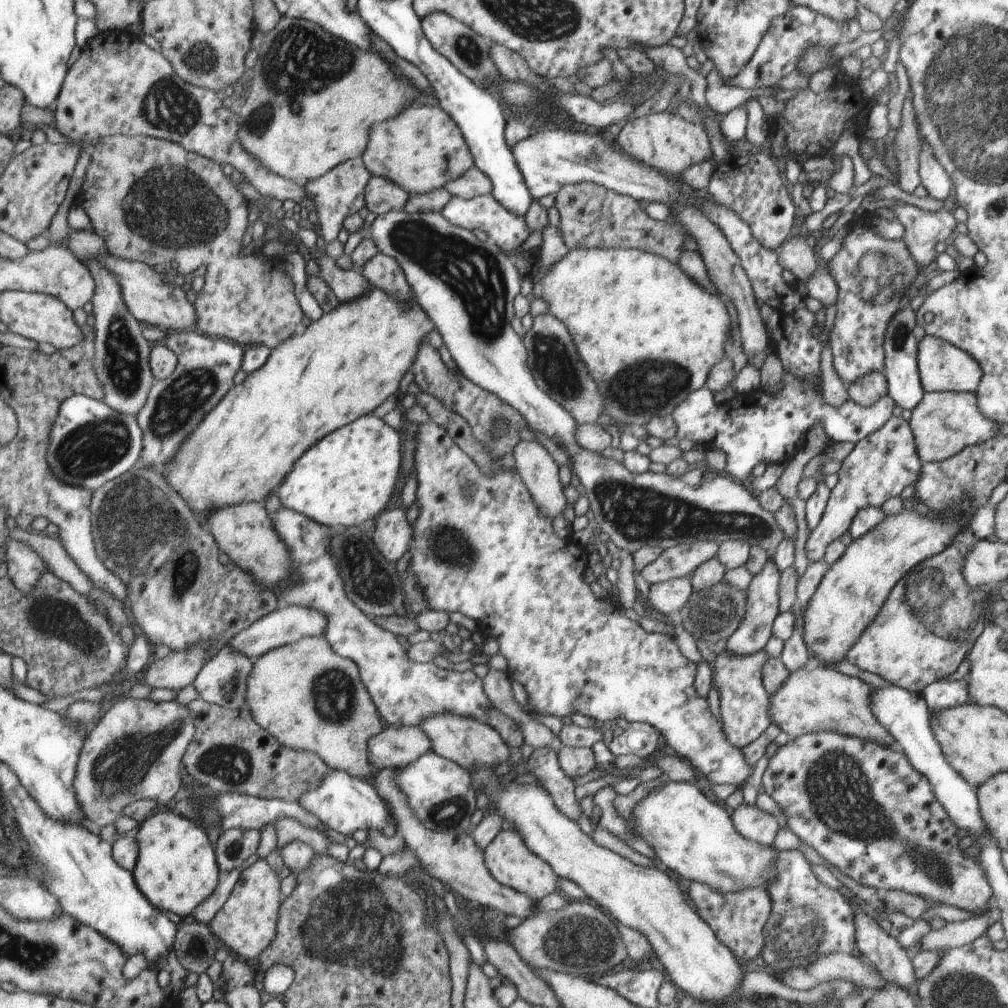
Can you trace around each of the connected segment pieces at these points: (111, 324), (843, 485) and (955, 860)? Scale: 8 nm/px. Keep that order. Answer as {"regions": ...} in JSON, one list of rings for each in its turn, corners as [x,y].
{"regions":[[[[76,230],[70,232],[67,246],[94,274],[96,281],[96,292],[92,301],[96,337],[95,372],[99,384],[103,384],[103,388],[106,388],[104,401],[119,412],[137,416],[147,404],[151,391],[157,383],[150,364],[154,344],[145,340],[144,325],[135,318],[125,304],[117,276],[99,264],[101,250],[107,249],[105,240],[94,230],[81,230],[81,232]]],[[[891,416],[890,421],[878,431],[856,443],[841,462],[841,468],[837,470],[837,484],[831,488],[821,519],[804,543],[808,564],[822,561],[827,544],[840,540],[845,532],[849,532],[859,511],[867,506],[880,507],[887,498],[899,496],[903,488],[918,480],[919,468],[922,467],[914,446],[913,430],[899,416]]],[[[823,730],[820,732],[808,733],[807,735],[800,735],[790,740],[783,746],[777,747],[775,754],[768,758],[767,768],[761,776],[761,786],[781,809],[783,818],[787,822],[787,827],[803,844],[811,846],[817,854],[831,864],[838,868],[841,874],[845,874],[862,884],[863,886],[871,886],[877,892],[880,891],[905,891],[909,894],[917,894],[923,900],[929,903],[944,904],[961,908],[967,912],[983,912],[987,906],[987,900],[991,898],[990,882],[986,880],[986,873],[982,868],[979,868],[979,861],[971,858],[963,858],[959,844],[957,844],[957,825],[947,816],[946,809],[939,804],[934,791],[931,788],[930,781],[922,776],[917,769],[910,764],[909,758],[901,752],[901,750],[892,747],[889,744],[879,744],[878,741],[873,740],[859,740],[858,737],[847,736],[846,733],[841,732],[827,732]]]]}

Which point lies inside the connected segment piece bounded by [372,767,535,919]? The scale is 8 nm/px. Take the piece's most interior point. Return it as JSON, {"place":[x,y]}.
{"place":[455,860]}

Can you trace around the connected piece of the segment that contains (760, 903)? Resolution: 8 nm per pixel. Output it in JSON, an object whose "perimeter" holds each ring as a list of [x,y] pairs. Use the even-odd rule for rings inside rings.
{"perimeter":[[[695,880],[684,883],[687,898],[695,905],[699,916],[713,929],[715,936],[734,956],[743,960],[760,961],[762,949],[765,947],[765,925],[769,922],[773,905],[769,894],[763,888],[739,888],[735,892],[715,892],[707,884],[699,884]]]}

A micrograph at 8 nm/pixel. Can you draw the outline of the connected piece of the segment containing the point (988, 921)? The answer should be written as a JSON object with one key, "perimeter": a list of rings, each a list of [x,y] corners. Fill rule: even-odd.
{"perimeter":[[[992,907],[985,916],[972,916],[967,920],[953,923],[945,923],[939,930],[929,930],[921,940],[919,940],[919,948],[923,950],[943,950],[946,948],[954,949],[969,944],[977,939],[983,933],[987,932],[987,928],[998,921],[999,910]]]}

